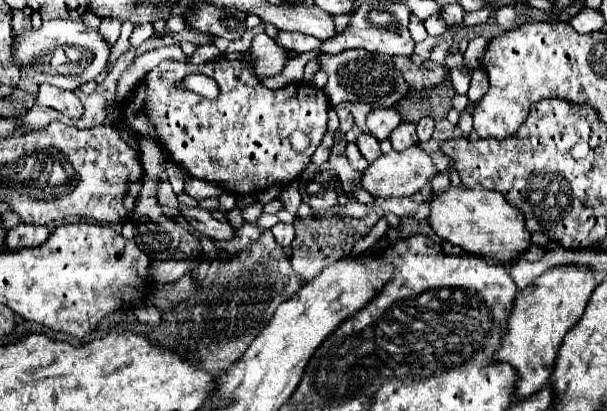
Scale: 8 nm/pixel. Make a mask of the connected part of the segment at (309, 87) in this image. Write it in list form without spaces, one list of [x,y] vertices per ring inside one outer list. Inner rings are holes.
[[[165,60],[151,72],[147,72],[145,80],[137,84],[131,94],[131,102],[123,108],[123,122],[137,136],[149,136],[157,140],[165,152],[169,152],[179,166],[183,166],[191,176],[205,182],[219,182],[227,192],[235,196],[257,194],[271,186],[283,184],[283,190],[305,170],[311,162],[313,152],[321,144],[327,132],[327,108],[329,100],[323,90],[317,92],[313,84],[297,82],[287,84],[279,90],[269,90],[255,76],[251,66],[241,62],[225,62],[227,66],[219,68],[219,98],[207,100],[189,90],[179,90],[175,84],[185,78],[189,72],[195,72],[197,66]],[[293,130],[303,130],[311,138],[311,146],[307,152],[297,154],[289,144],[289,134]]]

